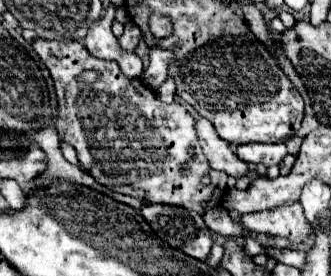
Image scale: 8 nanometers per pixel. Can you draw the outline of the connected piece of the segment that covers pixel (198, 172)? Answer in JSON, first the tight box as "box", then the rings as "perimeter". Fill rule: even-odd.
{"box":[34,39,228,215],"perimeter":[[[36,39],[34,51],[54,81],[58,97],[54,127],[60,139],[76,149],[80,165],[100,185],[146,203],[176,205],[200,215],[222,203],[228,175],[208,165],[198,143],[196,121],[184,105],[162,103],[140,79],[128,79],[118,63],[92,57],[82,43]],[[82,71],[100,73],[96,83],[86,85],[86,91],[76,79]],[[188,147],[196,149],[196,167],[180,171],[180,165],[192,159]],[[204,175],[210,177],[210,185],[202,185]]]}

